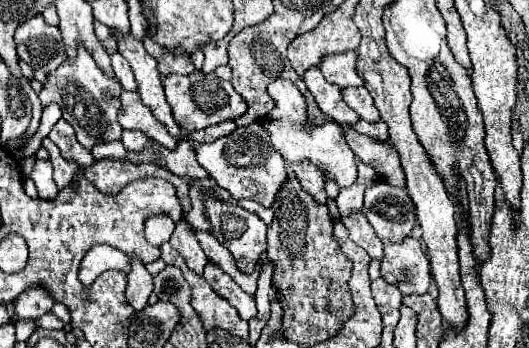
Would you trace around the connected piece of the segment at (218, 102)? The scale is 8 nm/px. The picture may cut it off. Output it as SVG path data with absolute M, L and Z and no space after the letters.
M195 71L191 75L169 75L163 81L163 87L165 87L165 97L167 97L167 103L171 105L175 121L187 133L217 125L229 119L237 119L247 111L245 101L233 89L233 85L229 81L219 79L215 73L205 75L201 71Z

